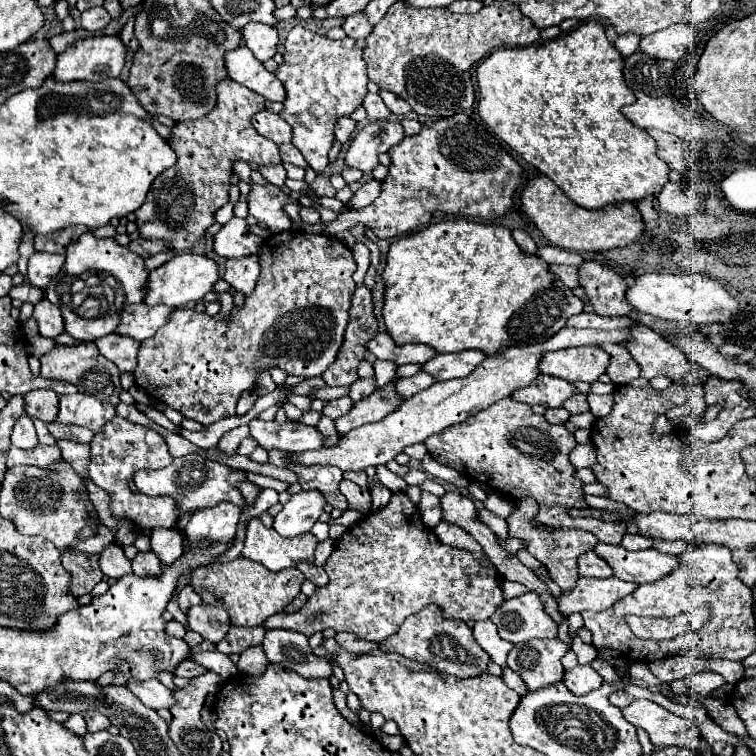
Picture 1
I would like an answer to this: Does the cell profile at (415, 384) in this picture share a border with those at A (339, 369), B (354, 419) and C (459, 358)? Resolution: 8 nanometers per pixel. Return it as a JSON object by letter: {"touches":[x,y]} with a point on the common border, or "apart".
{"A":"apart","B":{"touches":[398,391]},"C":{"touches":[431,374]}}

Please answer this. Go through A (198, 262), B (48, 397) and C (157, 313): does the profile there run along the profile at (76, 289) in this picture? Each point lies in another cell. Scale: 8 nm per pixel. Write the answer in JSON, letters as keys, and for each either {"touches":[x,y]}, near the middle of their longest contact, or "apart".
{"A":{"touches":[147,285]},"B":"apart","C":{"touches":[124,310]}}

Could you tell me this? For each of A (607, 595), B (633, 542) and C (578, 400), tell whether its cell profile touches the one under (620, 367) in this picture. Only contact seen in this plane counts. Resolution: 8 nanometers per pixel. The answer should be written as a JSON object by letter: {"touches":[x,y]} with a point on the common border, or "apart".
{"A":"apart","B":"apart","C":"apart"}

